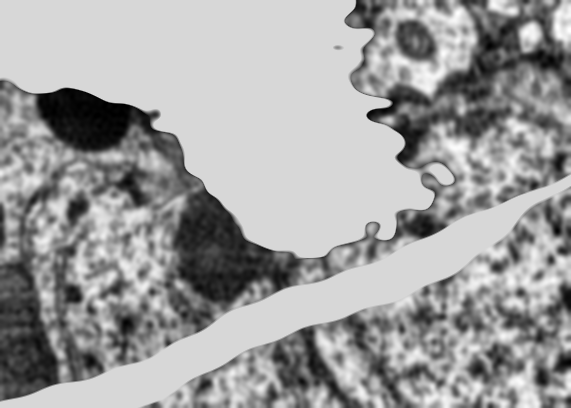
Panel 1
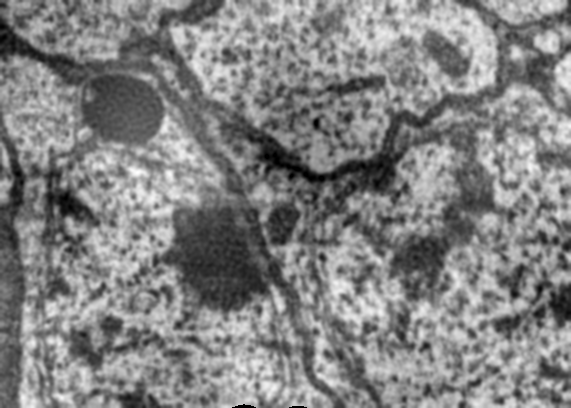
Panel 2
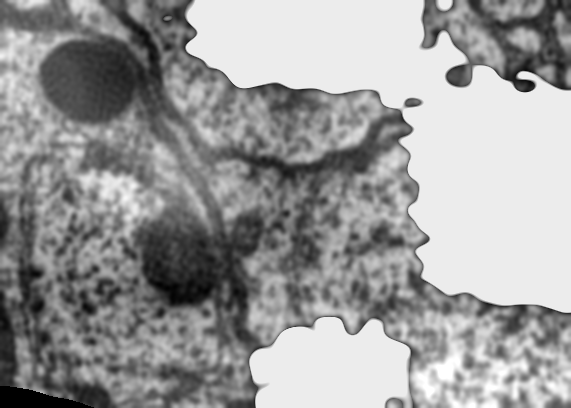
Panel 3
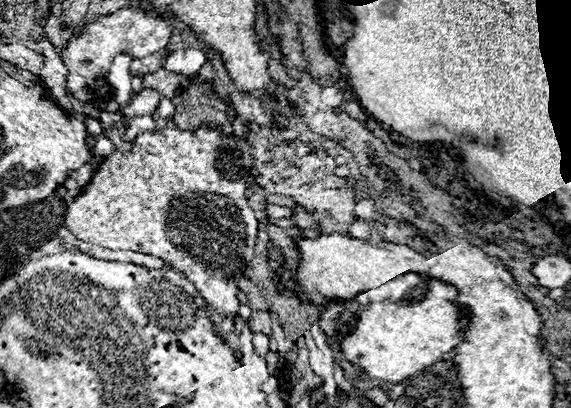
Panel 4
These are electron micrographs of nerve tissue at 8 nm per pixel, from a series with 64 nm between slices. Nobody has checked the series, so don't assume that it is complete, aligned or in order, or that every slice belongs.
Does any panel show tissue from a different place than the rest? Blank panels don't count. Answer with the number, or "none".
4

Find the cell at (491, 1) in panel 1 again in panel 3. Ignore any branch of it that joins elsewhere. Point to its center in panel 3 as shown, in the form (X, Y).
(525, 40)

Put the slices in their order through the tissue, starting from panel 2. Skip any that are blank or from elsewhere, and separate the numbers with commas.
2, 1, 3

